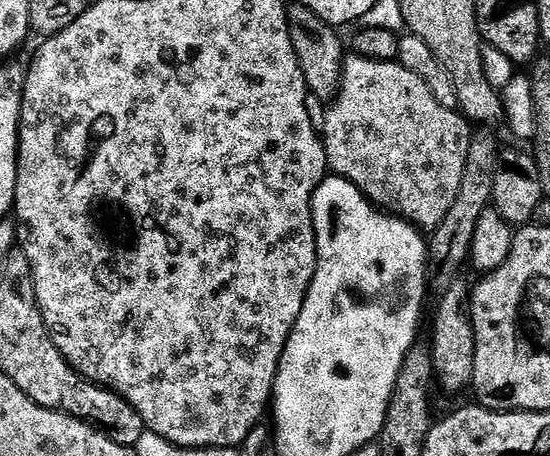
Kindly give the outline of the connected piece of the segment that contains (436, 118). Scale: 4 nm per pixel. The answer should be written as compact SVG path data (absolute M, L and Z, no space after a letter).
M350 56L342 63L342 83L337 96L329 103L326 127L320 130L326 148L326 165L337 177L347 178L368 201L383 211L432 232L448 216L448 208L456 204L464 168L468 164L468 148L472 126L458 110L449 110L432 96L428 84L416 72L408 72L397 61L373 62Z

